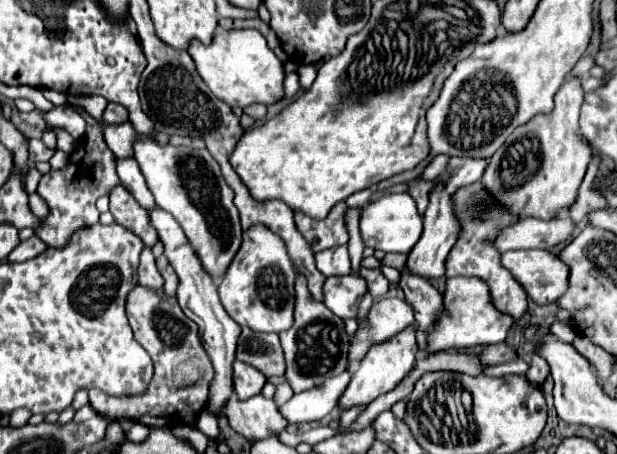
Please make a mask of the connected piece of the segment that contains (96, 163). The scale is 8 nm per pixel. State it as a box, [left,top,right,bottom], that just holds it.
[35,117,119,247]

